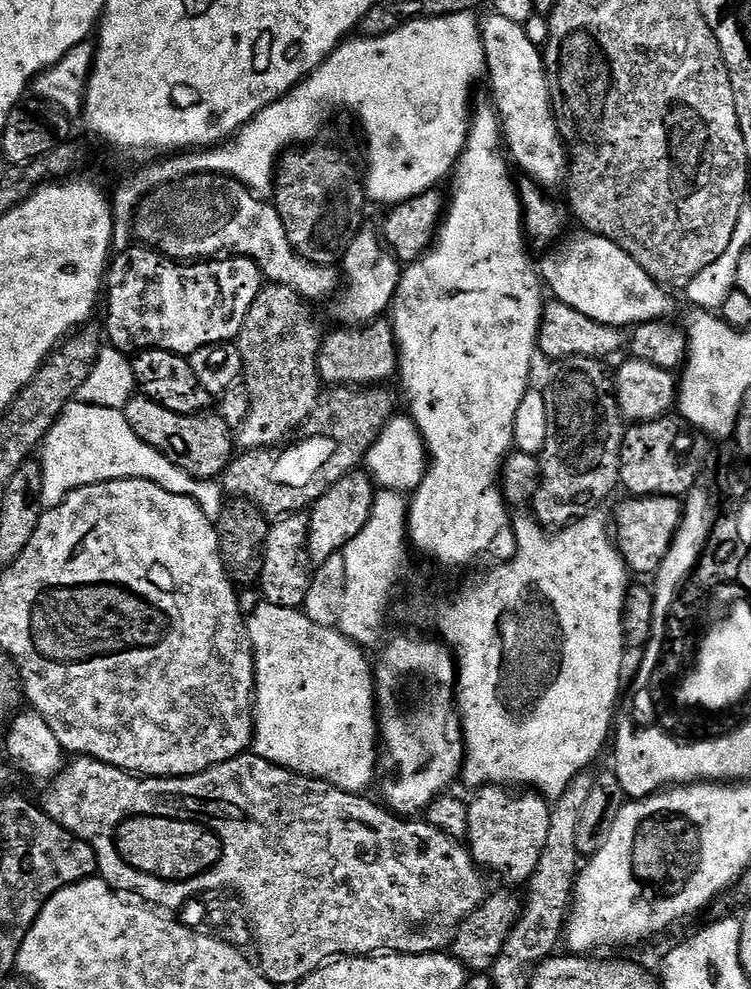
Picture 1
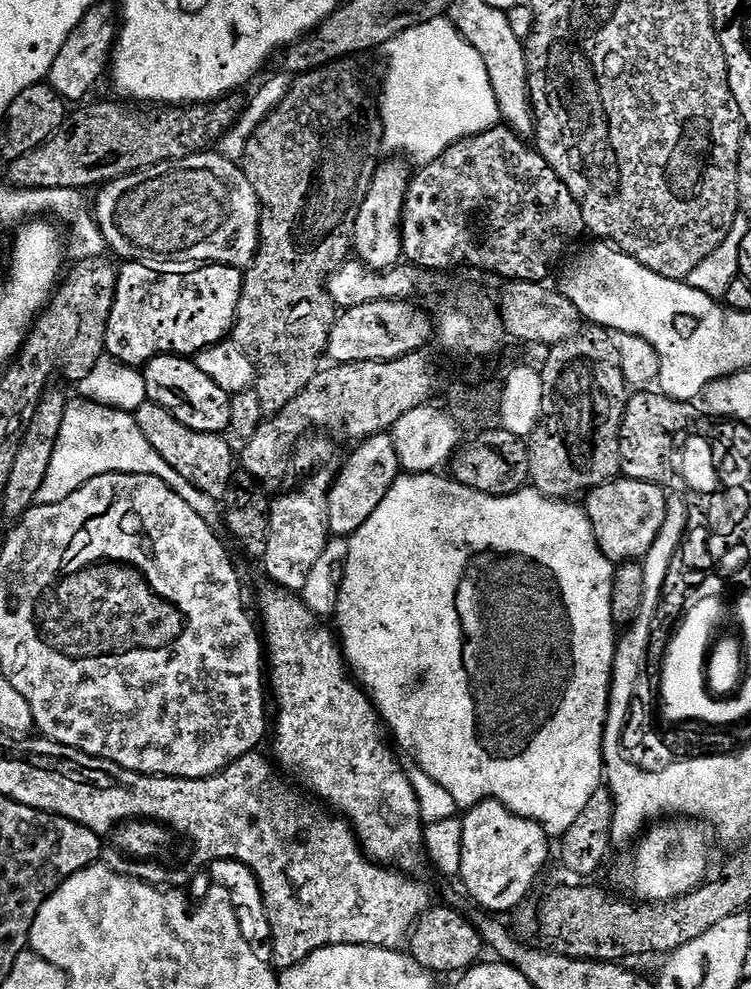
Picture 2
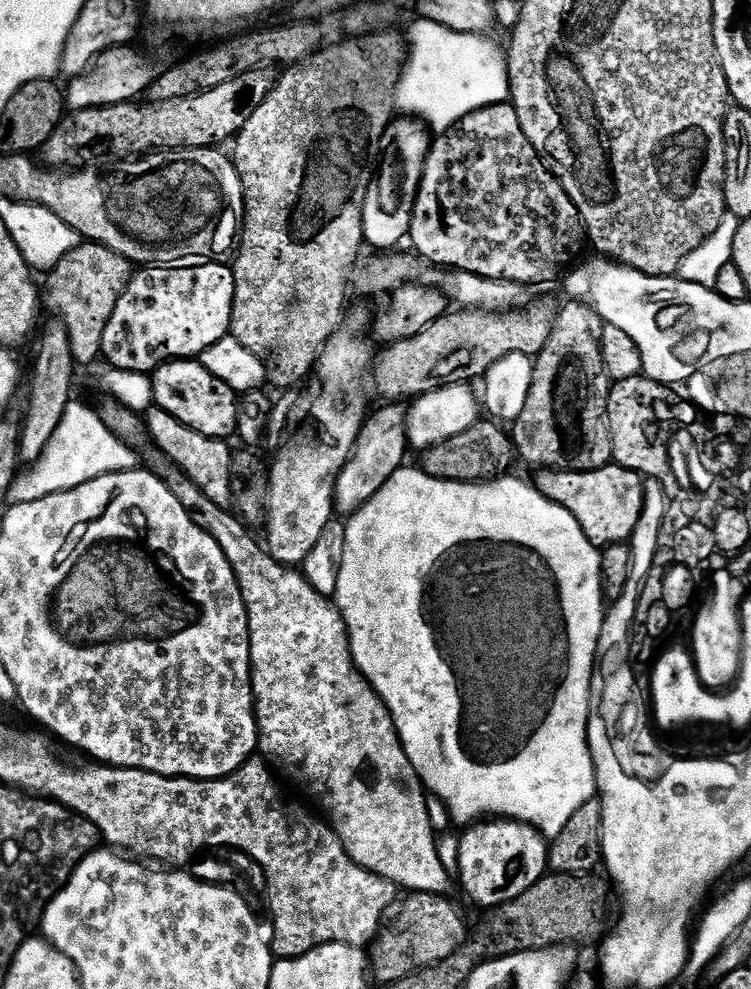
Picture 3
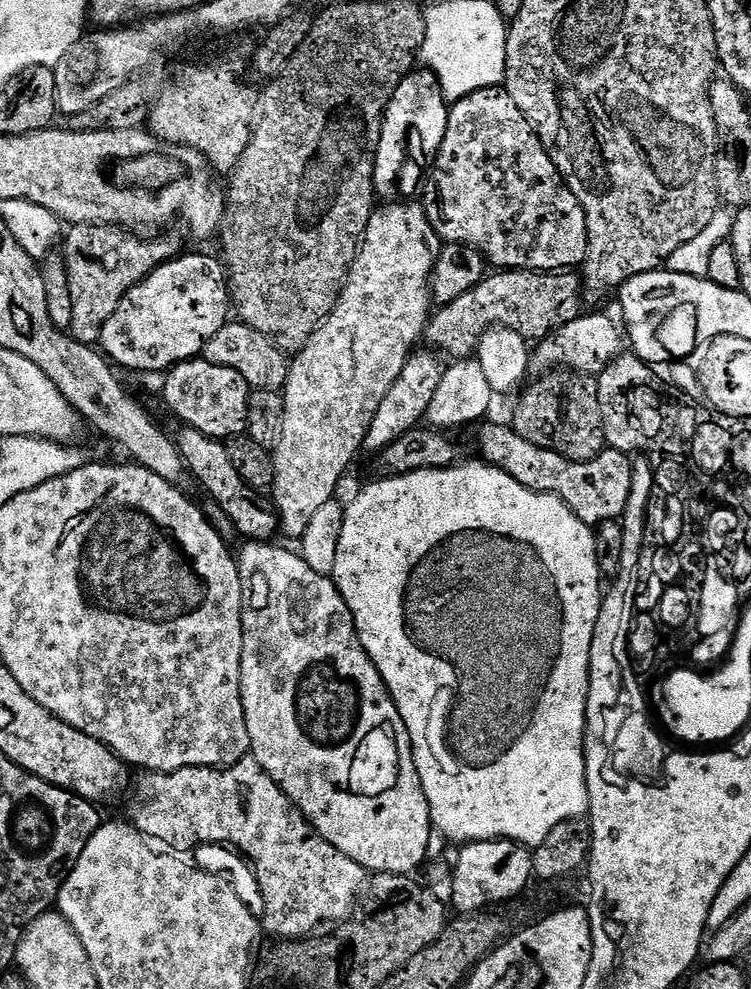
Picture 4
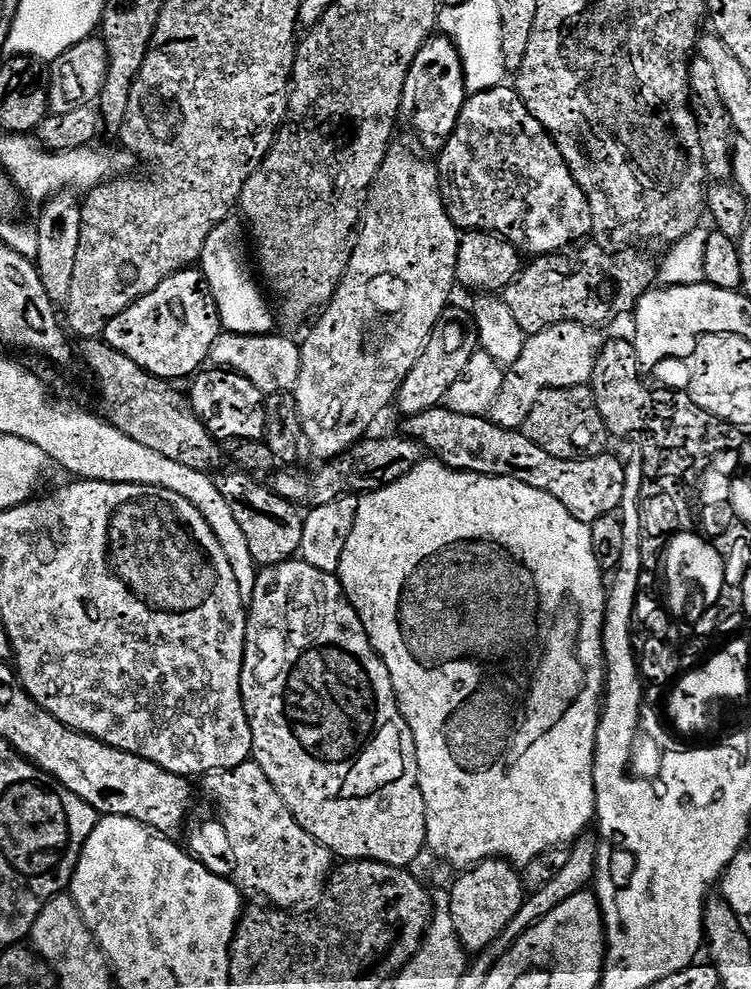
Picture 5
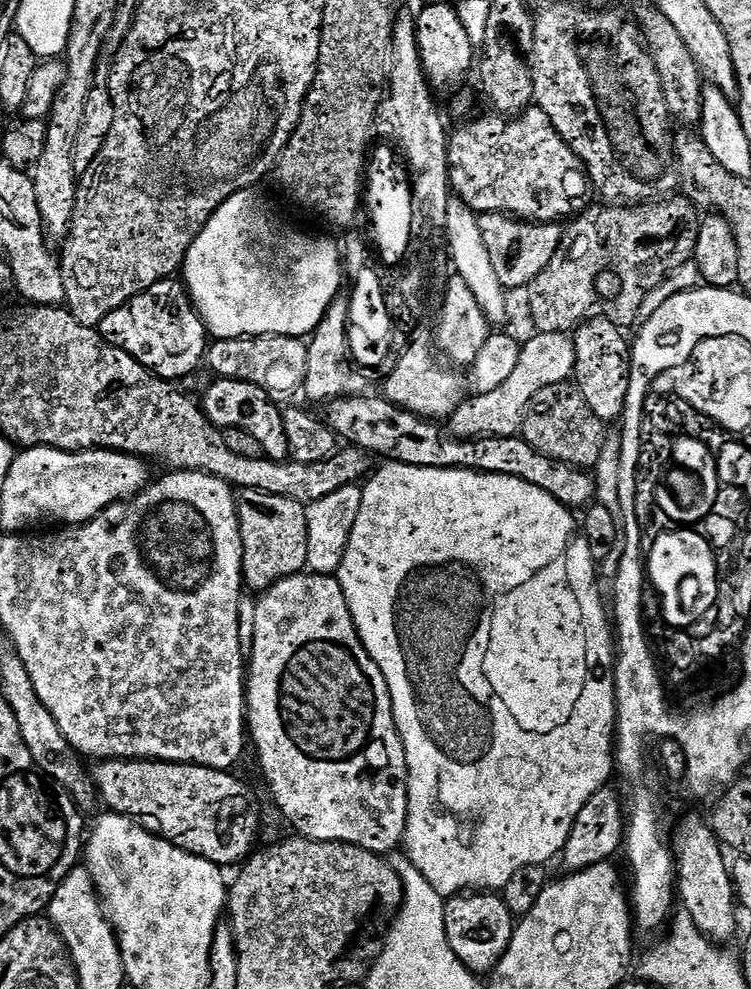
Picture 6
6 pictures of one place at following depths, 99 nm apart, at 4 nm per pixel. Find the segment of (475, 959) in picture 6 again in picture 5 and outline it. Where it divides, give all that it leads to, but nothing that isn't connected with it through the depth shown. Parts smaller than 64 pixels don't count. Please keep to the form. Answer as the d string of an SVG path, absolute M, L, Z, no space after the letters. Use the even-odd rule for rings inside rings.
M484 860L481 864L474 864L471 868L461 871L460 877L456 880L456 885L451 885L448 897L450 898L450 918L454 918L454 930L456 937L460 939L460 945L465 953L475 954L486 950L506 926L510 926L510 921L514 914L523 906L526 899L524 882L521 873L507 860Z

